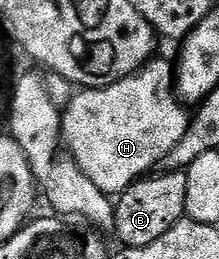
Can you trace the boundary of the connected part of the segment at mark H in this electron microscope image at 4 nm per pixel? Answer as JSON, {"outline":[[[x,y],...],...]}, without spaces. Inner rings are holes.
{"outline":[[[158,60],[147,61],[129,77],[104,89],[75,92],[78,94],[62,113],[65,152],[100,191],[111,195],[123,193],[133,181],[161,166],[190,127],[191,114],[186,114],[187,106],[176,92],[175,66]]]}

